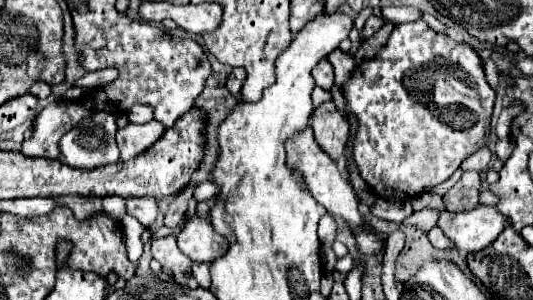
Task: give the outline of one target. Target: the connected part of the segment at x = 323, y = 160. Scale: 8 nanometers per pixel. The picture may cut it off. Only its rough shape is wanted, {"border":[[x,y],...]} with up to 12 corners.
{"border":[[311,128],[287,142],[287,162],[313,198],[351,224],[359,250],[383,244],[363,226],[353,186]]}

